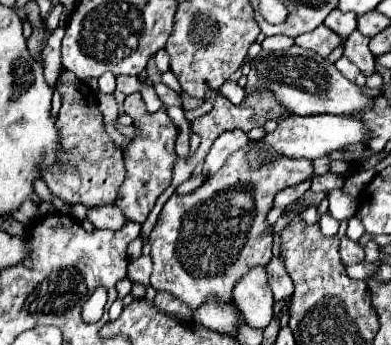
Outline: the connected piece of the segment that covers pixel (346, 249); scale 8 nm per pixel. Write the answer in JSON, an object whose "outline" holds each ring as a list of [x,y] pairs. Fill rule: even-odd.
{"outline":[[[339,232],[341,236],[341,258],[343,262],[349,266],[349,264],[357,264],[357,262],[363,262],[365,260],[365,252],[363,252],[363,246],[359,242],[353,242],[349,240],[343,232]]]}

